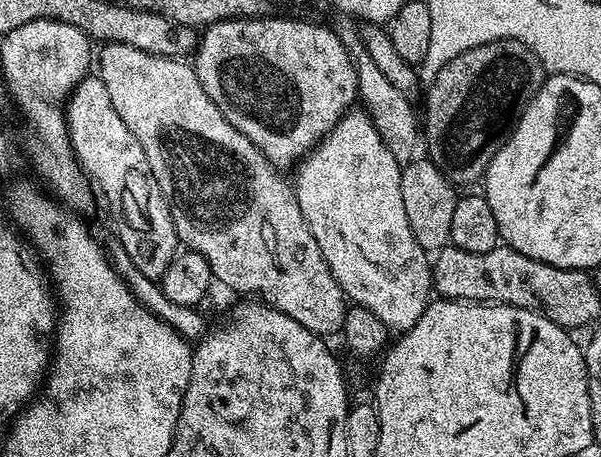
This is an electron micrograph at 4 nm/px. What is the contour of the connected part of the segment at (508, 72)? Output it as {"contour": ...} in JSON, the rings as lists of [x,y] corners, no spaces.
{"contour":[[[500,39],[499,41],[491,41],[479,45],[475,49],[467,49],[467,53],[459,53],[459,57],[455,57],[455,61],[447,61],[447,65],[443,65],[443,69],[439,69],[439,73],[435,77],[433,83],[428,84],[425,95],[425,119],[423,115],[423,147],[426,147],[427,158],[436,165],[445,176],[448,177],[450,183],[454,185],[462,185],[461,183],[473,183],[484,176],[485,171],[489,168],[489,163],[495,157],[495,153],[499,153],[499,149],[511,137],[513,126],[517,123],[517,118],[523,113],[523,109],[533,100],[533,94],[537,92],[545,84],[547,72],[545,66],[541,63],[541,59],[531,49],[527,49],[527,45],[523,45],[514,39]]]}

